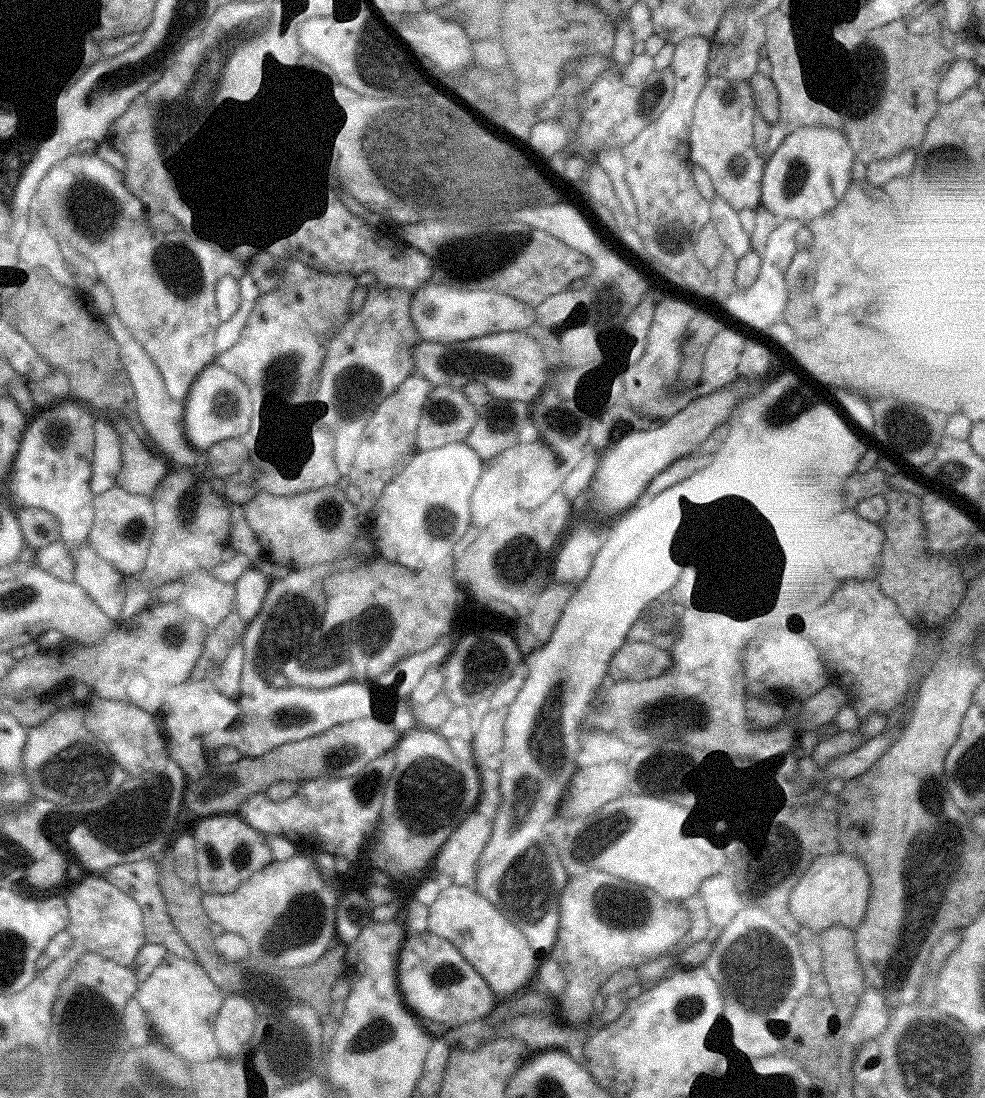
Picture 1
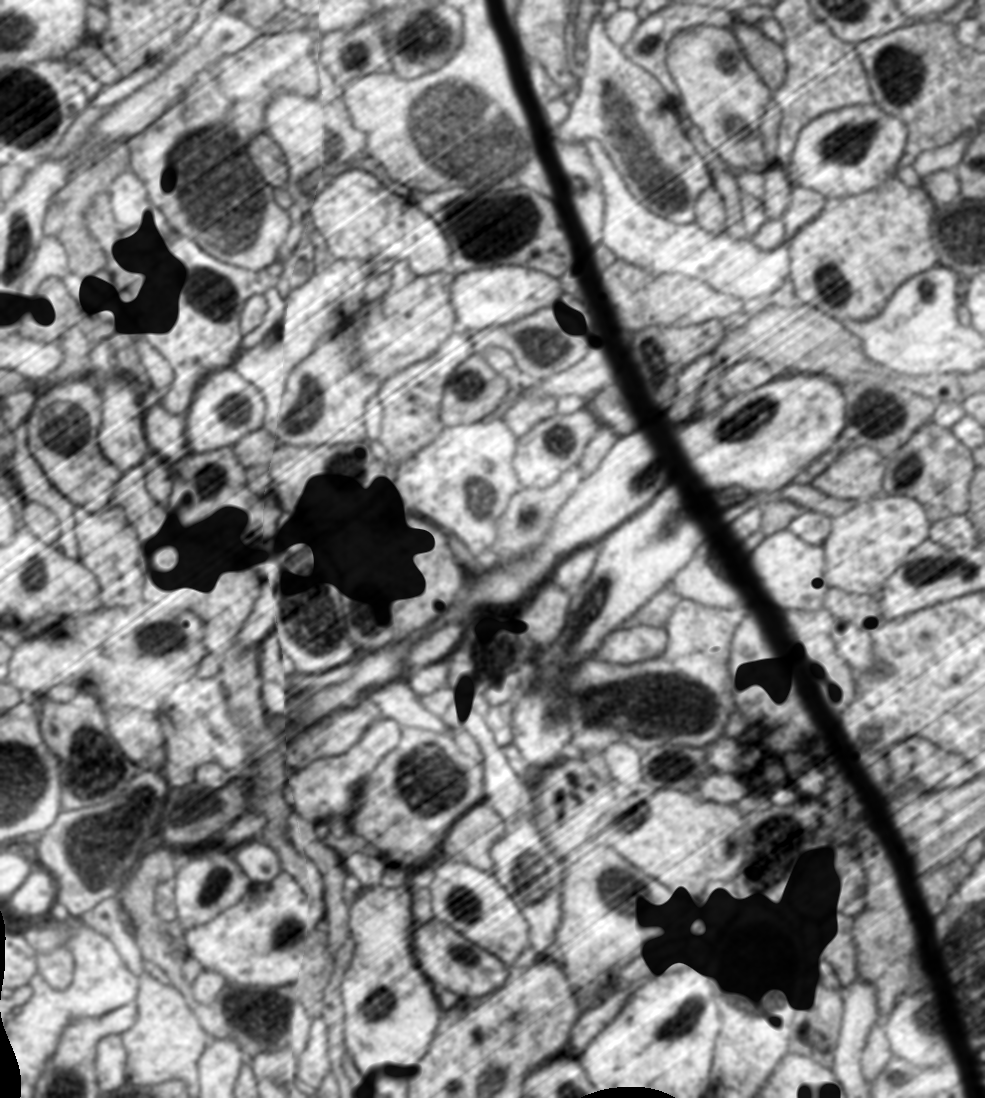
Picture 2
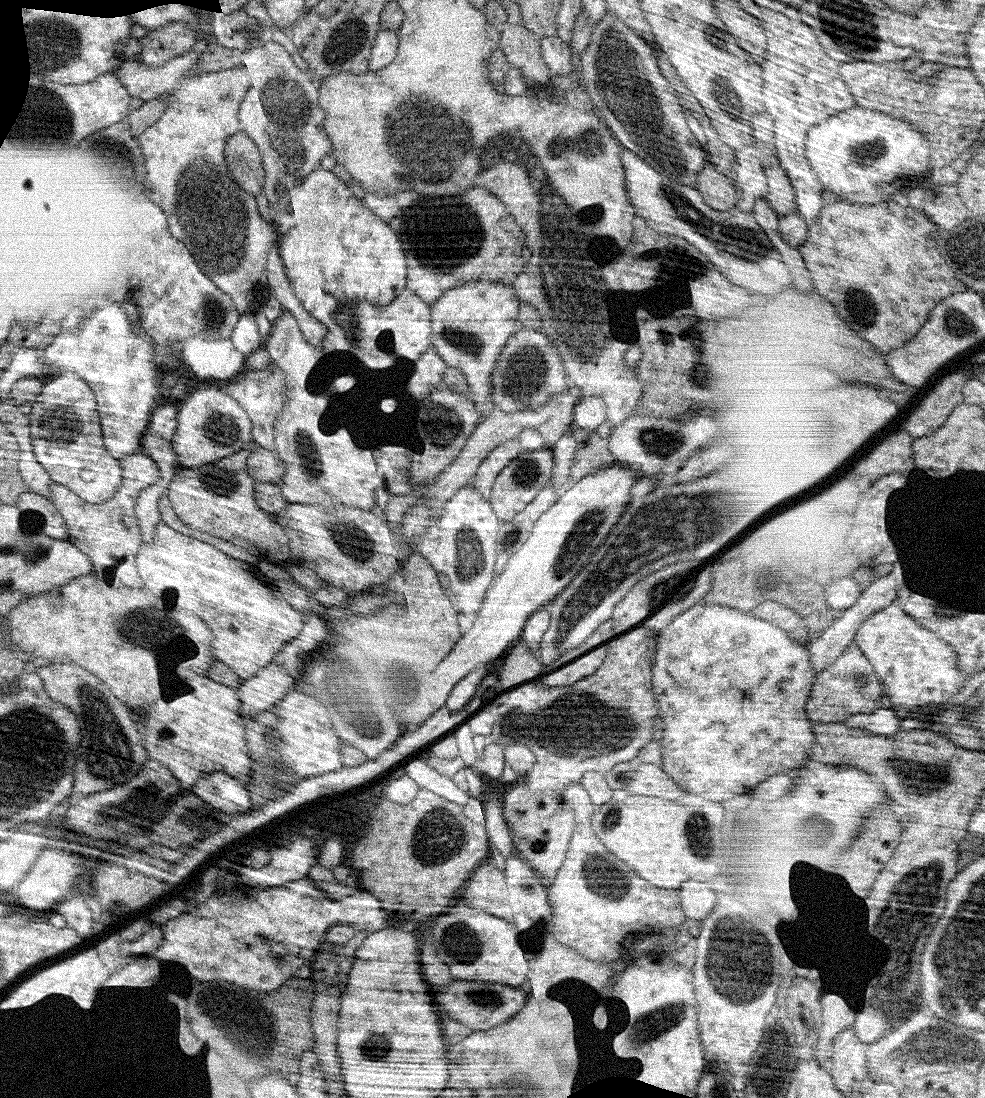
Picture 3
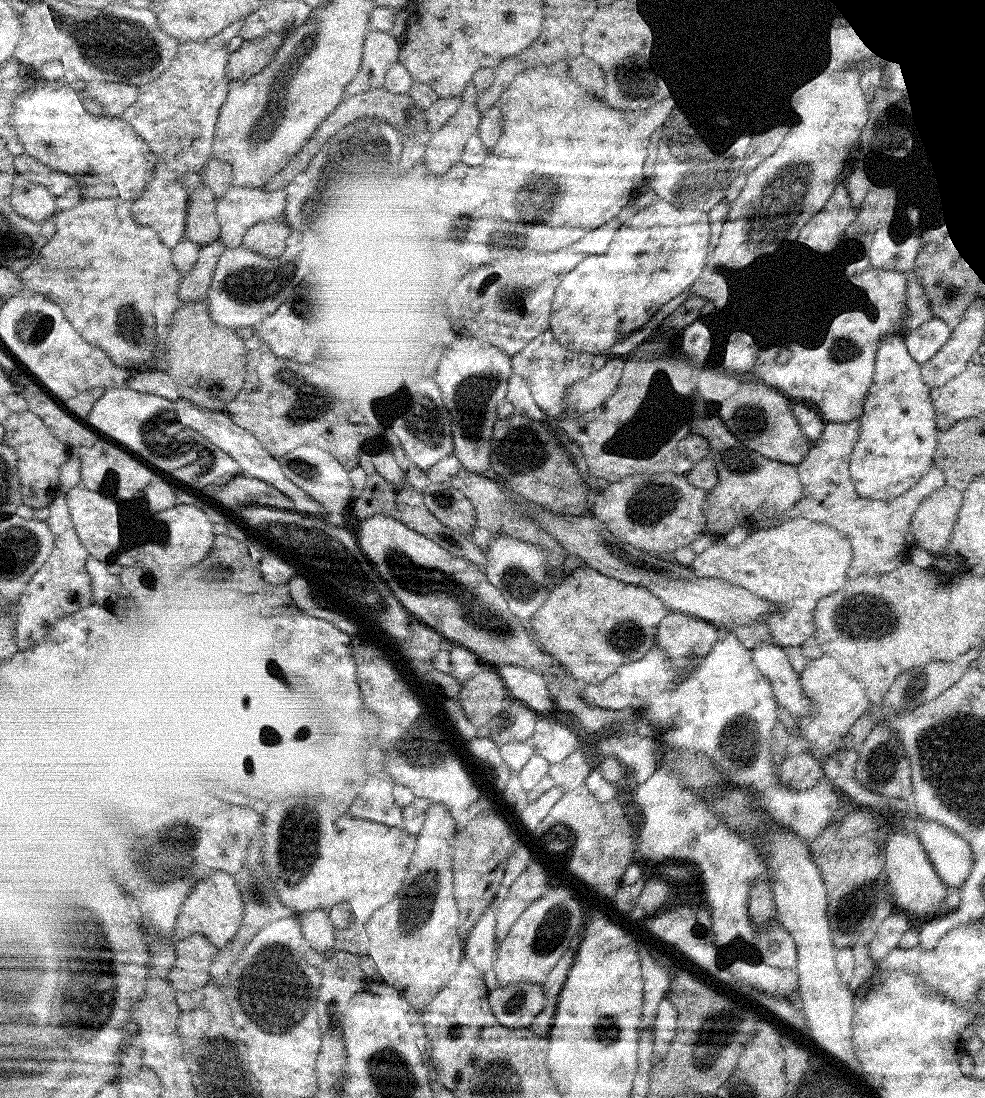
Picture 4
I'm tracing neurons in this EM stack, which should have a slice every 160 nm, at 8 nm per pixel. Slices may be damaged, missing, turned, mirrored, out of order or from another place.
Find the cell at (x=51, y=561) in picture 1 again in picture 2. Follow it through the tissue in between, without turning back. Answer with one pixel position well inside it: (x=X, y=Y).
(x=34, y=486)

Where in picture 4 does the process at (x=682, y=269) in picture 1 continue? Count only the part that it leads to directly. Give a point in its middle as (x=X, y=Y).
(x=361, y=160)

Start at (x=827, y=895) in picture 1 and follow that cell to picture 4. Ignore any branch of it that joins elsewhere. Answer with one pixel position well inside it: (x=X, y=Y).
(x=212, y=909)

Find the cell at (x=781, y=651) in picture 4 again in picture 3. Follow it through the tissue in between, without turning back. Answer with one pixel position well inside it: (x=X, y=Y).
(x=258, y=696)

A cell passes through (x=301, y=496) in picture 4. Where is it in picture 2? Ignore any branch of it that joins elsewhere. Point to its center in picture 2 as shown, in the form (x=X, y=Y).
(x=743, y=378)

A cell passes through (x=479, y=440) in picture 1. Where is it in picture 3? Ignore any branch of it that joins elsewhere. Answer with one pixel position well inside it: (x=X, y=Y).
(x=488, y=473)

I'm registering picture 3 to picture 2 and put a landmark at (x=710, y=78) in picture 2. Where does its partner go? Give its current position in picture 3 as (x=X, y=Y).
(x=706, y=53)

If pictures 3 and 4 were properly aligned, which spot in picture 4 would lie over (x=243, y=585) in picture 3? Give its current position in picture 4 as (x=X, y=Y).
(x=762, y=563)

